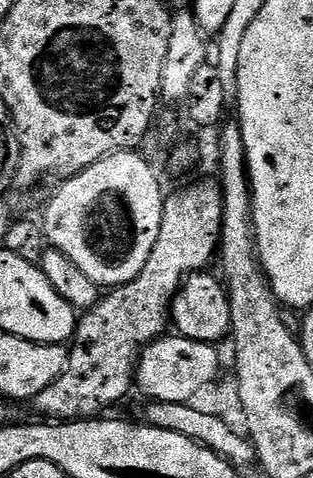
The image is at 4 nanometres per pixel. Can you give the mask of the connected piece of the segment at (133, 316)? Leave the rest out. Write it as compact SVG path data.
M217 179L198 180L195 184L186 184L179 192L165 197L162 202L162 221L160 235L156 238L156 246L152 246L152 254L148 254L148 262L144 262L144 270L132 282L121 284L119 288L107 291L98 301L95 308L83 311L74 330L74 339L68 348L66 369L48 390L40 390L32 401L32 407L39 412L39 417L49 418L54 422L72 420L89 420L101 417L113 404L118 404L130 388L135 387L138 359L142 351L153 340L167 335L170 319L170 305L174 295L182 287L187 276L209 269L210 259L215 259L216 249L222 238L222 186Z

